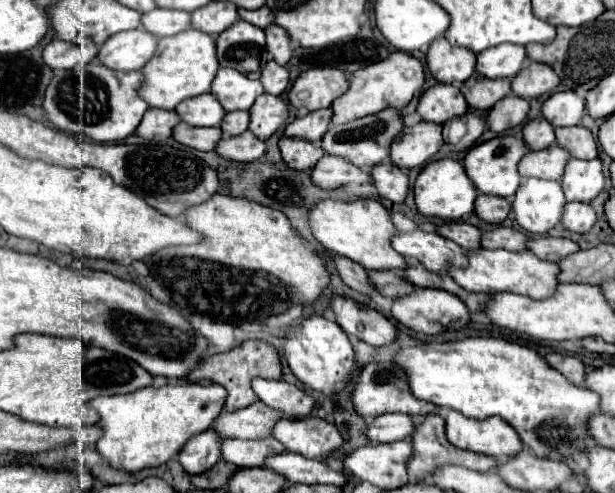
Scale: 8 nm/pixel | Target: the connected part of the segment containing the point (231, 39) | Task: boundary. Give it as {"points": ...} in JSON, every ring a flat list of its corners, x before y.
{"points":[[238,20,216,38,216,56,220,66,234,68,246,76,256,76,268,62,264,30]]}

